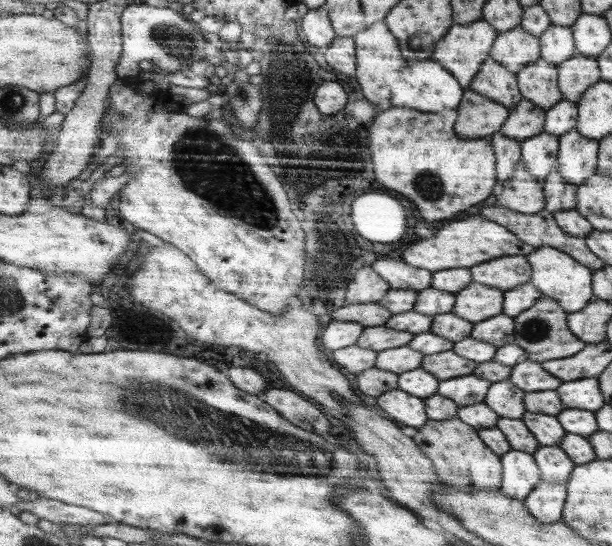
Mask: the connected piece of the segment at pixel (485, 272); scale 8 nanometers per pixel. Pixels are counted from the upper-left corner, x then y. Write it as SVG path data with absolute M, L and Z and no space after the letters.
M505 256L505 258L497 258L491 262L473 266L471 276L473 276L473 282L509 290L529 282L532 271L529 264L525 256Z

